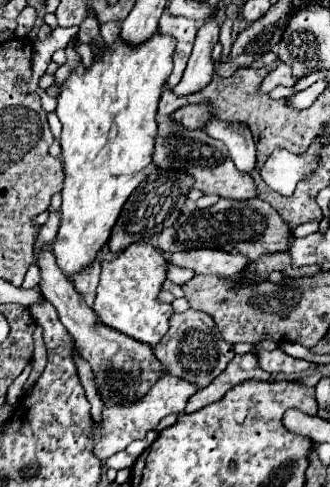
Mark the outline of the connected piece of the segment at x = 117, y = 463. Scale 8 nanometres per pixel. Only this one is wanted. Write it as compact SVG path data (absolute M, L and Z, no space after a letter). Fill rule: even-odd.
M120 451L120 453L116 453L114 457L110 457L104 465L106 465L108 469L116 469L116 471L118 471L118 469L132 467L132 465L134 465L134 461L136 461L136 459L134 459L133 456L126 453L126 451Z

